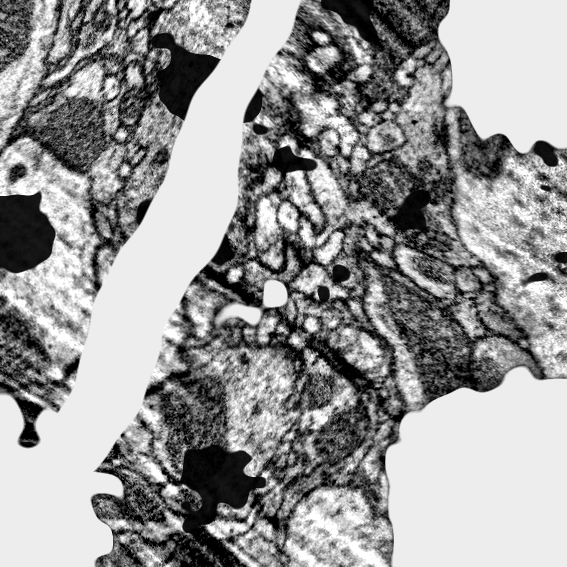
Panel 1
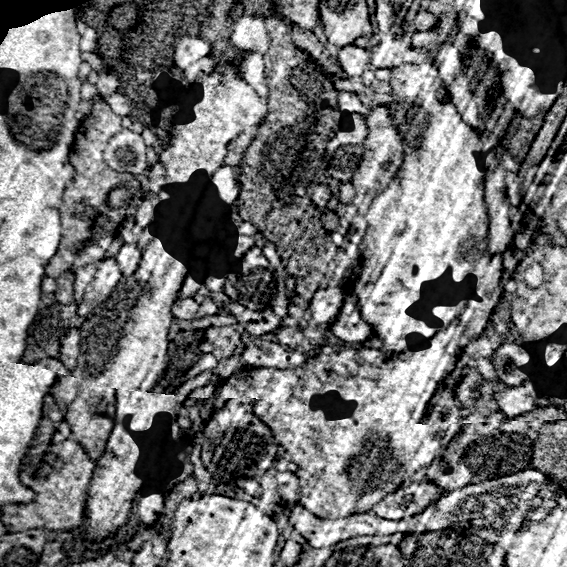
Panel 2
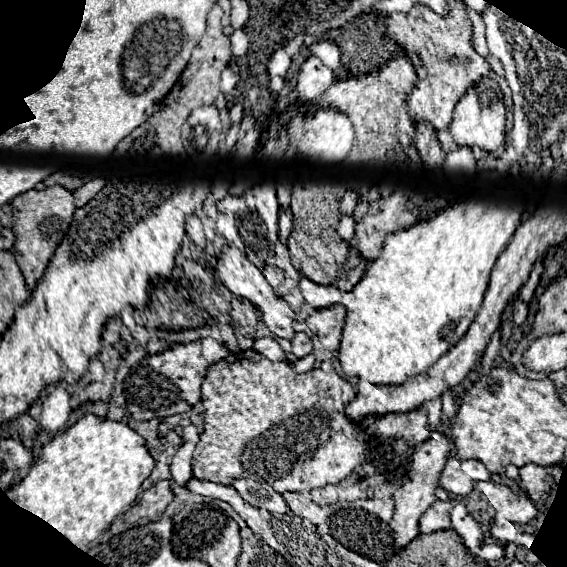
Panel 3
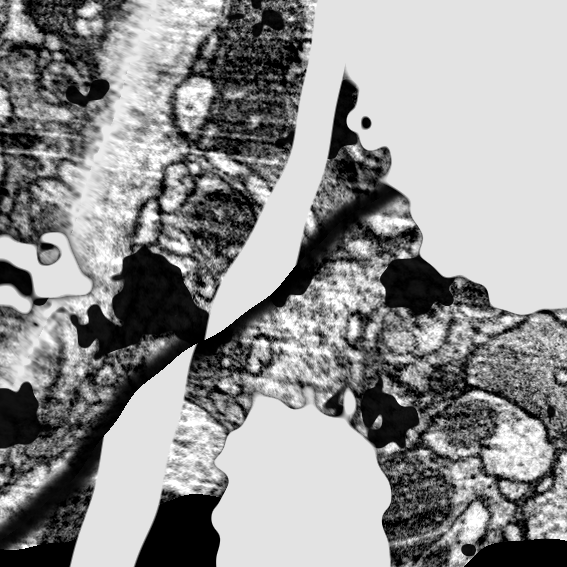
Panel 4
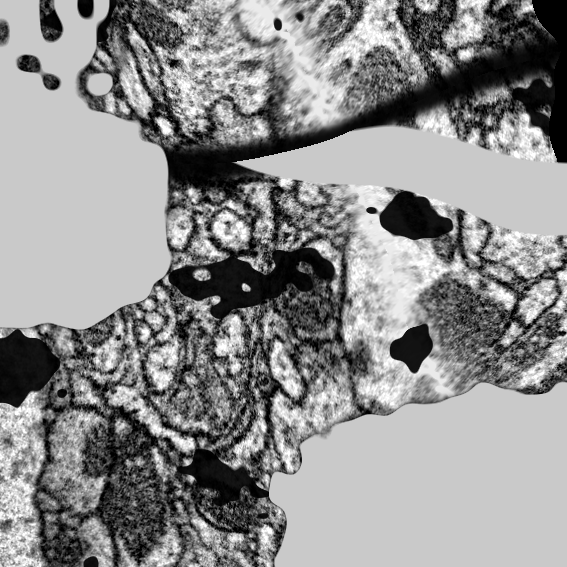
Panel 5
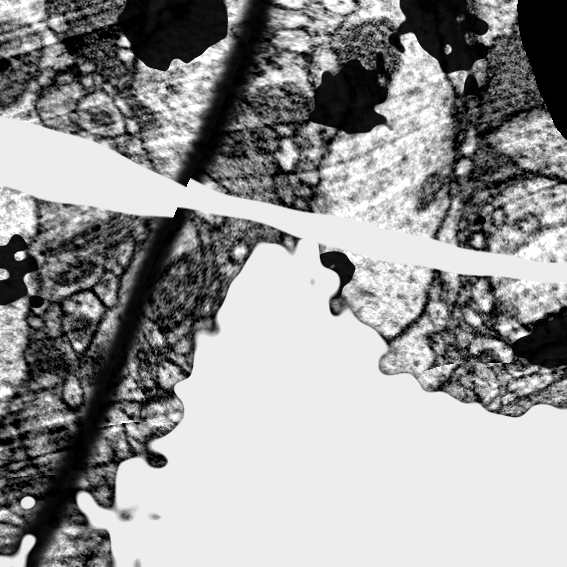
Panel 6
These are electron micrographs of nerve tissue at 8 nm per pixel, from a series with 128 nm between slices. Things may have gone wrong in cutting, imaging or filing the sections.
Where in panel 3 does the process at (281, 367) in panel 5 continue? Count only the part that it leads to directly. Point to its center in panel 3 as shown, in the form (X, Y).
(278, 316)

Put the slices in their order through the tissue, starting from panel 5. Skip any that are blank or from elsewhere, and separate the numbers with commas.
5, 1, 3, 2, 6, 4

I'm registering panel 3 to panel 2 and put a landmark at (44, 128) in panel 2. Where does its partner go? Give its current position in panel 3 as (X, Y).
(152, 68)

